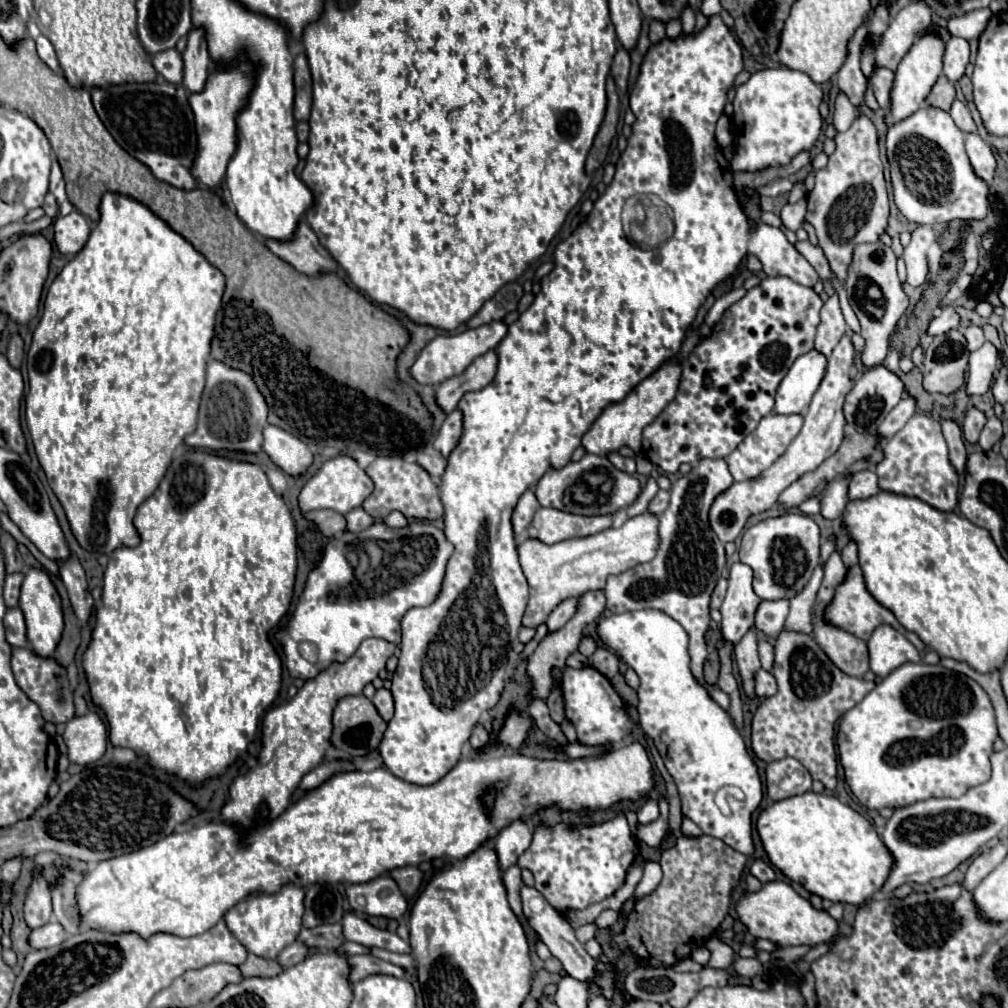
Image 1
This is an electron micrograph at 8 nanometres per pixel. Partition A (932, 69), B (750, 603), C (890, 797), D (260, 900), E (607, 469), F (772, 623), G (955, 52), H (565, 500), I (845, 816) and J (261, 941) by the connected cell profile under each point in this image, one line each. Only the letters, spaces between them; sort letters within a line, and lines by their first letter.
A
B
C
D J
E H
F
G
I

